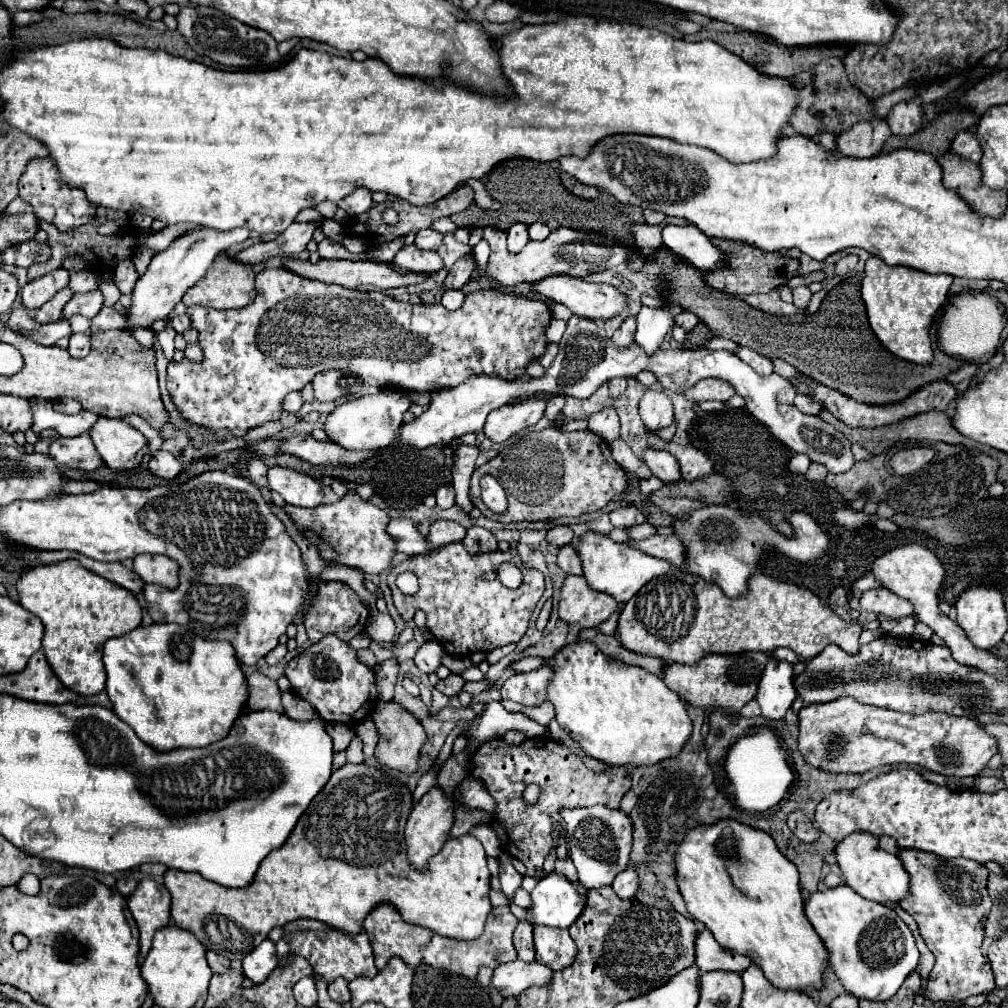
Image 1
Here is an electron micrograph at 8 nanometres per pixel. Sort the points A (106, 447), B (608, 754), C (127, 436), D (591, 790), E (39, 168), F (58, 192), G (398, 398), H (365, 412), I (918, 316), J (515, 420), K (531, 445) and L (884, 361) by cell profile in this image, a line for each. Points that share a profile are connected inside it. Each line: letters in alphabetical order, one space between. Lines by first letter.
A C
B
D
E F
G H
I
J
K
L

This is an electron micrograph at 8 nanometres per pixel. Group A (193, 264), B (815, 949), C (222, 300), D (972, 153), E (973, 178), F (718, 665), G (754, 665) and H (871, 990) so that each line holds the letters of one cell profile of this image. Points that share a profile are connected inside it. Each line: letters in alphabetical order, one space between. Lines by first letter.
A
B
C
D
E
F G
H

